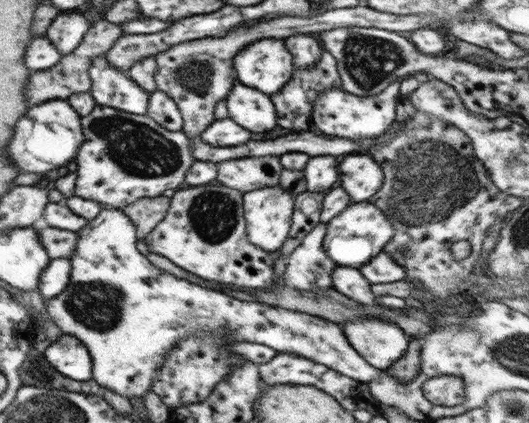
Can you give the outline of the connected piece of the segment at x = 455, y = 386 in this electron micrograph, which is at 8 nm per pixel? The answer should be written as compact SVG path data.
M452 375L430 377L421 389L423 397L433 405L457 406L464 398L462 379Z

